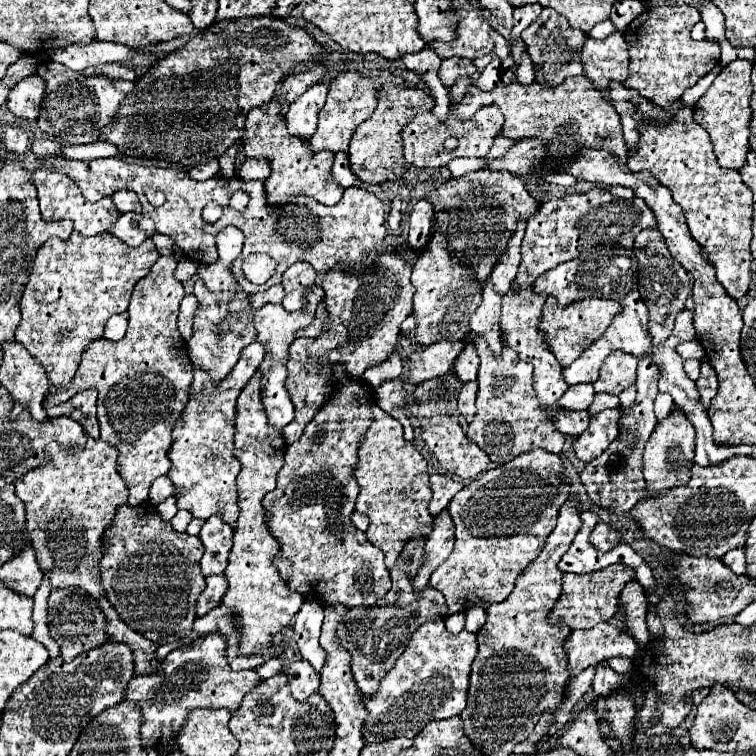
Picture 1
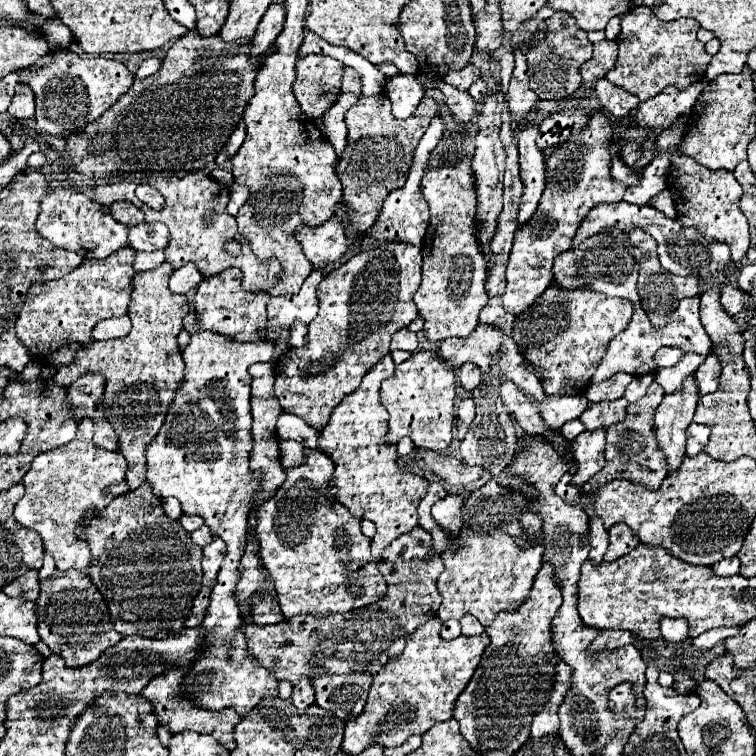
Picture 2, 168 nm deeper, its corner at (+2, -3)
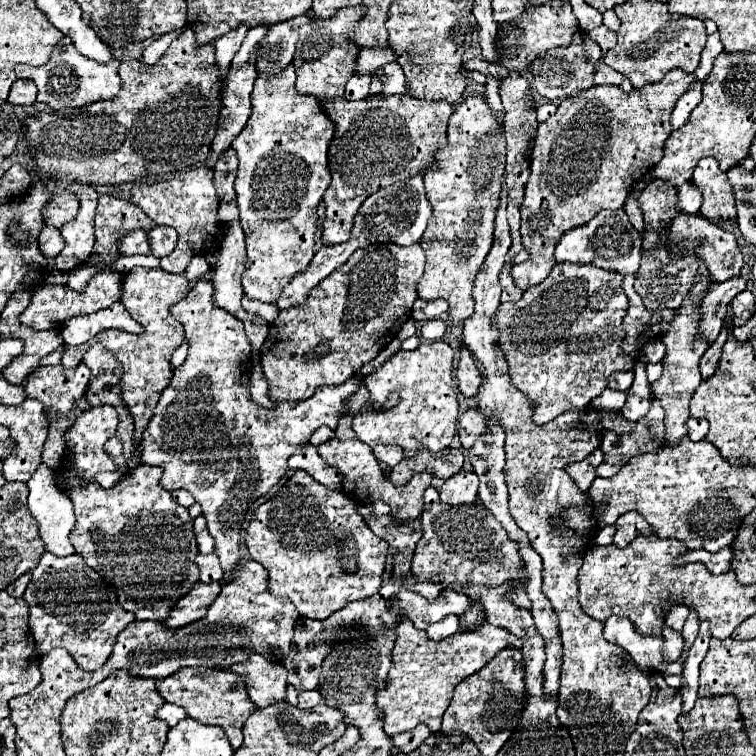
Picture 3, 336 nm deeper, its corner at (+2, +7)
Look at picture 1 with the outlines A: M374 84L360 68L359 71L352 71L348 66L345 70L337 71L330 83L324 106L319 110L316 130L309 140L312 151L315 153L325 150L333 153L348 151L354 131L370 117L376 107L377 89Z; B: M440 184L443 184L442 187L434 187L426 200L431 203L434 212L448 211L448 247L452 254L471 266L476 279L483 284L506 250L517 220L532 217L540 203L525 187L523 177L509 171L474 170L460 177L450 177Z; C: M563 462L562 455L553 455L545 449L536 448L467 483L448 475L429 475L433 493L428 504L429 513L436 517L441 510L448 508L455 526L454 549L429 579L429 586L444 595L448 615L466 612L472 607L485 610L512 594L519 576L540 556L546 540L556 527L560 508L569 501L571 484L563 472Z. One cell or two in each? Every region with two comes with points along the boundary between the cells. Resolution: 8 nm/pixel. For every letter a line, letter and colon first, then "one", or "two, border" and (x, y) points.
A: one
B: one
C: two, border (465, 483), (449, 501), (447, 507)

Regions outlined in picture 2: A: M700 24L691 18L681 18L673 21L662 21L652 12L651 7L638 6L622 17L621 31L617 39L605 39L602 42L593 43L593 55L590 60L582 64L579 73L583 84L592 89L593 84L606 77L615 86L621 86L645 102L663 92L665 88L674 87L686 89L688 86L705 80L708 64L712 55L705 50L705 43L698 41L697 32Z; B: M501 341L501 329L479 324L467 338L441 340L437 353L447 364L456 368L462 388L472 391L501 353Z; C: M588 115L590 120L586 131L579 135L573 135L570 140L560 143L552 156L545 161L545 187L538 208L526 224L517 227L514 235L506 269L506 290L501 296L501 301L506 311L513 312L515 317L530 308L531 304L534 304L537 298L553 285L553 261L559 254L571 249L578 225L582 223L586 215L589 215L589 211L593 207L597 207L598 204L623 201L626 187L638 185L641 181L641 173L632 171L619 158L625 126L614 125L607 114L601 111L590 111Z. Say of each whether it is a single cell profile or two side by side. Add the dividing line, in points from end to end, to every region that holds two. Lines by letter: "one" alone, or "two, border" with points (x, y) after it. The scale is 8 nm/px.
A: two, border (617, 39), (618, 52), (615, 64), (605, 76)
B: two, border (456, 368), (462, 363), (469, 361), (483, 372)
C: two, border (618, 155), (614, 154), (609, 159), (609, 175), (615, 181), (627, 186)

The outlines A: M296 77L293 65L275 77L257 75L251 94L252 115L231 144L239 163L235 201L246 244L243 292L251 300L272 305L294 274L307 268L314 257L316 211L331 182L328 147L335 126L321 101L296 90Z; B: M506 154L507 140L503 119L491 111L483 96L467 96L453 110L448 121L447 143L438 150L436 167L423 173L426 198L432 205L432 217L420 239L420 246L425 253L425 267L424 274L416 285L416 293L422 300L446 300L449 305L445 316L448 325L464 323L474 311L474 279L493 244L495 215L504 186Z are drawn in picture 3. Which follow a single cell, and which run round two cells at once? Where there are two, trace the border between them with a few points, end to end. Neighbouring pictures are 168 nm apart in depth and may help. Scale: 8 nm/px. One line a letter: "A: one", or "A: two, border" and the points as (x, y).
A: one
B: one

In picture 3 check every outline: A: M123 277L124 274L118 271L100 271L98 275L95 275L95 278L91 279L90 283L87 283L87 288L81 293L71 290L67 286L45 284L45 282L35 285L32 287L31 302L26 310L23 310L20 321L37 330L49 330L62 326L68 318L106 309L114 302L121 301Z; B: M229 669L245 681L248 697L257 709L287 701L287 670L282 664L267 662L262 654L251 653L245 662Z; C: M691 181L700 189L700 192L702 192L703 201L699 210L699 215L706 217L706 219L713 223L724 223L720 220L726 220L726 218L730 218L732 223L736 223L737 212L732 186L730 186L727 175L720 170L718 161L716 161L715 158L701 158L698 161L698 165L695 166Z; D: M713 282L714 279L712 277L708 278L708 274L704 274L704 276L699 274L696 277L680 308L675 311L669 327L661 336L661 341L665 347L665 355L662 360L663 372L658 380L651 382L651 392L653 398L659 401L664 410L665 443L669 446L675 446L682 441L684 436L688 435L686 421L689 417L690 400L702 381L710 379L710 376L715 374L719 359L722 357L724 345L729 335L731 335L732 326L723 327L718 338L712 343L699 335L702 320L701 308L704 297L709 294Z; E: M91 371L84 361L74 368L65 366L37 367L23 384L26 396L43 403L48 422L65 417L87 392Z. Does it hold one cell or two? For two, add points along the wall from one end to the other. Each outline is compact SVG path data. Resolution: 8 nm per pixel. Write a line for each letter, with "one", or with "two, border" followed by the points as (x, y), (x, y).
A: one
B: one
C: one
D: two, border (710, 343), (701, 356), (698, 365), (700, 377), (703, 380)
E: one

